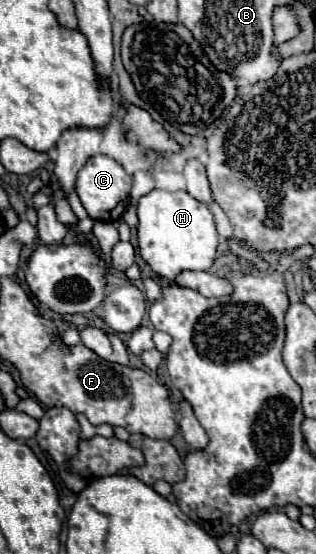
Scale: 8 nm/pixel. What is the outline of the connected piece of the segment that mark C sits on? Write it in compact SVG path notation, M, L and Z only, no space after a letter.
M100 154L100 156L90 158L88 164L78 172L76 194L92 220L110 222L110 220L118 220L122 216L122 212L126 208L124 204L130 196L130 186L132 186L132 178L124 172L124 168L116 160Z

